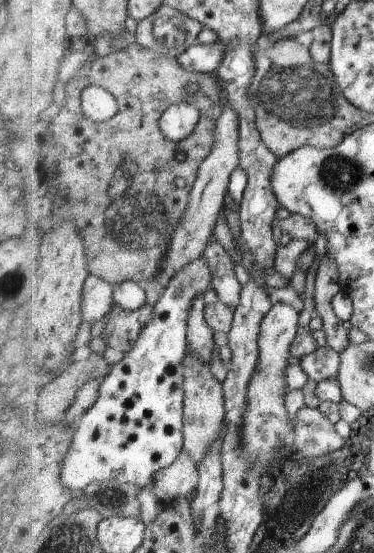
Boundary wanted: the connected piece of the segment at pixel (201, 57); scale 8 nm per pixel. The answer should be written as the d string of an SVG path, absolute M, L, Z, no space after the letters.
M217 42L210 46L197 43L179 57L179 63L189 71L217 73L224 56L225 43Z

